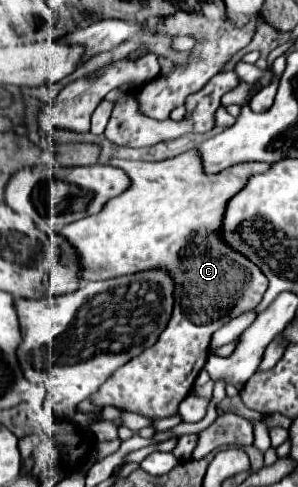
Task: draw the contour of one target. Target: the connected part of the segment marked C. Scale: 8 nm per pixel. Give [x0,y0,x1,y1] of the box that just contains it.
[57,150,269,420]

